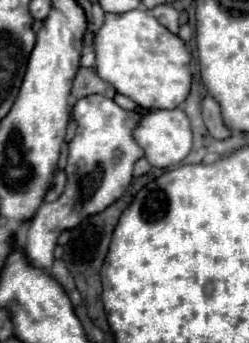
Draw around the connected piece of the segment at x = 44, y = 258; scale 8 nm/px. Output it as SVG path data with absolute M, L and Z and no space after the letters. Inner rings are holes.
M94 94L76 102L72 110L72 118L76 122L76 136L68 144L68 164L66 172L66 188L62 196L54 202L44 202L30 220L30 230L26 236L24 252L28 260L44 270L52 268L54 248L60 232L78 226L92 214L106 210L114 204L132 182L132 168L138 158L144 156L142 148L136 144L132 132L140 122L138 112L122 110L114 100Z

